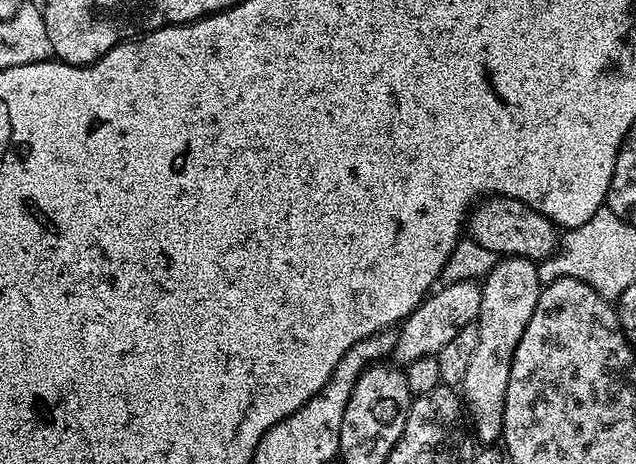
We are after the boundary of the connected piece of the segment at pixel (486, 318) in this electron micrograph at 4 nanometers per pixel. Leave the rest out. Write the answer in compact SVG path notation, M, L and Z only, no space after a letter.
M520 256L501 258L499 263L483 278L482 305L479 307L478 346L473 360L460 386L467 412L476 413L475 438L484 445L495 444L504 430L506 389L509 388L510 365L514 350L530 323L542 290L537 262Z

